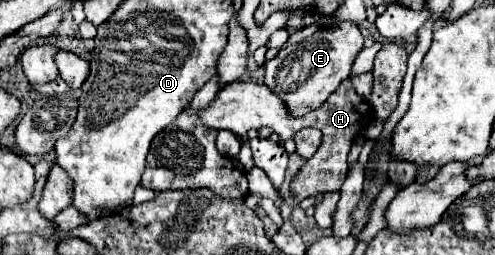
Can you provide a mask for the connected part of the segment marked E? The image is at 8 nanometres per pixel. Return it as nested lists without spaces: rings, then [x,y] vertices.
[[[339,22],[331,28],[323,28],[297,44],[285,46],[273,60],[265,62],[265,84],[287,104],[293,116],[305,116],[319,108],[337,86],[349,78],[351,66],[363,50],[363,42],[355,22]]]

